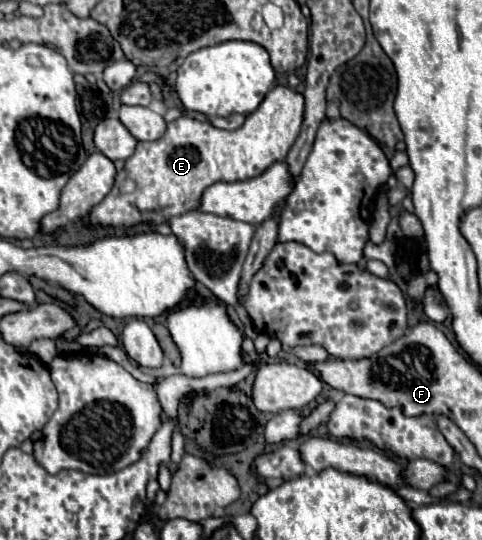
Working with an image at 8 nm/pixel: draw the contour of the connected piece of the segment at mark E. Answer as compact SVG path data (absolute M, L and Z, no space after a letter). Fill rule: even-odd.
M275 86L265 96L265 102L261 102L261 106L253 114L249 114L245 124L237 130L221 130L221 128L211 126L209 122L199 122L199 120L181 116L167 124L167 132L163 134L161 140L137 144L135 154L129 160L125 160L125 168L123 168L123 172L119 172L111 192L105 196L105 200L101 204L97 204L93 208L93 212L89 214L89 220L93 224L117 226L117 228L125 226L127 228L127 226L133 226L133 224L145 222L145 220L165 222L165 218L195 210L197 202L207 186L215 184L219 180L223 180L223 182L247 180L247 178L253 178L253 176L259 176L261 172L265 172L273 162L285 160L289 148L295 144L295 140L301 132L303 116L305 116L305 98L303 98L303 94L299 94L297 90L293 90L289 86ZM127 178L135 184L133 192L129 192L129 194L127 194Z

